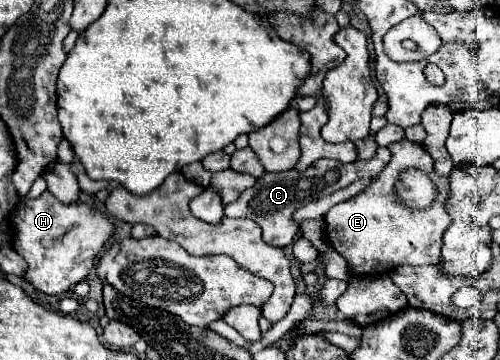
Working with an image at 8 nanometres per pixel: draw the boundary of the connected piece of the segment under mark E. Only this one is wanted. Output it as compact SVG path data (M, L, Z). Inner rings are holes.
M400 140L392 144L392 160L384 168L384 172L358 196L340 202L328 210L324 216L328 240L334 250L346 258L350 274L384 274L390 268L410 264L438 264L442 250L442 236L450 226L450 216L446 212L446 200L450 194L448 178L440 176L434 170L434 162L422 144L412 144L408 140ZM406 168L420 168L430 176L430 180L438 188L438 198L430 206L430 210L404 210L394 200L394 184L398 176Z

